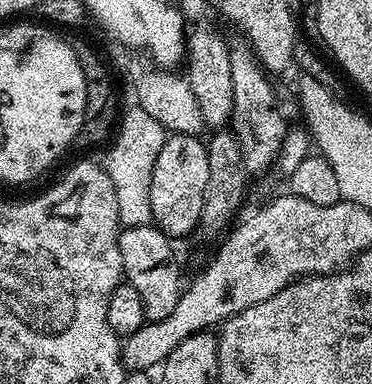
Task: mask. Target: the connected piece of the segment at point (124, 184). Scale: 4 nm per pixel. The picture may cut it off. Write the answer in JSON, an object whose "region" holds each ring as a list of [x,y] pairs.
{"region":[[[140,106],[132,107],[122,116],[120,113],[115,135],[104,149],[106,152],[105,160],[103,159],[107,178],[111,178],[111,186],[115,186],[115,202],[119,202],[119,218],[126,228],[153,224],[151,170],[155,170],[155,158],[159,158],[159,150],[163,150],[163,142],[167,135],[165,127],[155,122],[155,118],[147,114],[147,110],[143,110]]]}

